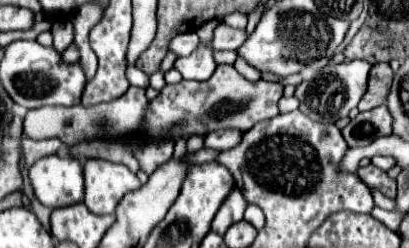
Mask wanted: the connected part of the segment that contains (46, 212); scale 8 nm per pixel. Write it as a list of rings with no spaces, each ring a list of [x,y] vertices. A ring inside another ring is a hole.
[[[36,198],[32,199],[31,207],[32,207],[31,210],[35,213],[44,229],[50,232],[49,222],[52,210],[42,205]]]

